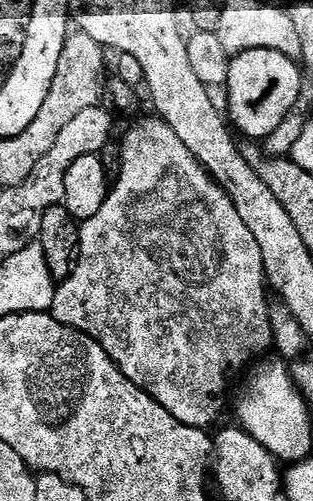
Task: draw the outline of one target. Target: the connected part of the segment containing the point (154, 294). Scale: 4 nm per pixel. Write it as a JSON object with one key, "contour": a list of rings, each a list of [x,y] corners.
{"contour":[[[141,118],[136,123],[141,122],[137,127],[132,127],[125,133],[124,144],[120,147],[120,180],[117,183],[115,180],[114,193],[109,194],[102,209],[98,209],[94,217],[80,223],[80,253],[76,256],[76,270],[57,286],[50,314],[62,325],[78,329],[94,341],[98,341],[98,345],[106,349],[116,368],[127,379],[134,381],[134,385],[138,385],[154,401],[158,401],[162,409],[178,417],[178,421],[191,427],[208,429],[219,417],[220,410],[228,399],[228,390],[231,389],[232,382],[236,378],[239,380],[249,365],[267,356],[264,354],[268,350],[270,352],[273,350],[270,302],[268,303],[270,291],[264,277],[262,249],[258,249],[258,241],[254,241],[254,233],[250,233],[250,228],[244,224],[242,217],[238,217],[238,209],[234,209],[234,201],[230,201],[230,197],[208,174],[208,170],[196,160],[194,153],[190,153],[190,149],[182,145],[178,133],[174,133],[174,129],[170,129],[170,125],[166,125],[163,119],[151,118]]]}

